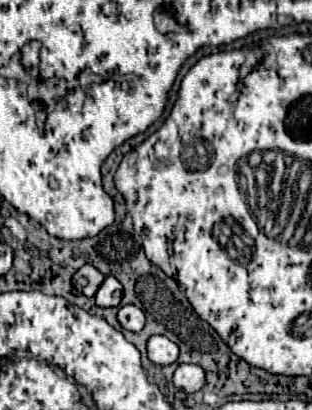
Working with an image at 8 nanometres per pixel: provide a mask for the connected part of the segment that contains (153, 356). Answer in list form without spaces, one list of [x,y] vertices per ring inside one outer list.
[[[151,336],[147,342],[147,356],[153,364],[173,364],[179,358],[179,346],[171,342],[167,336]]]

